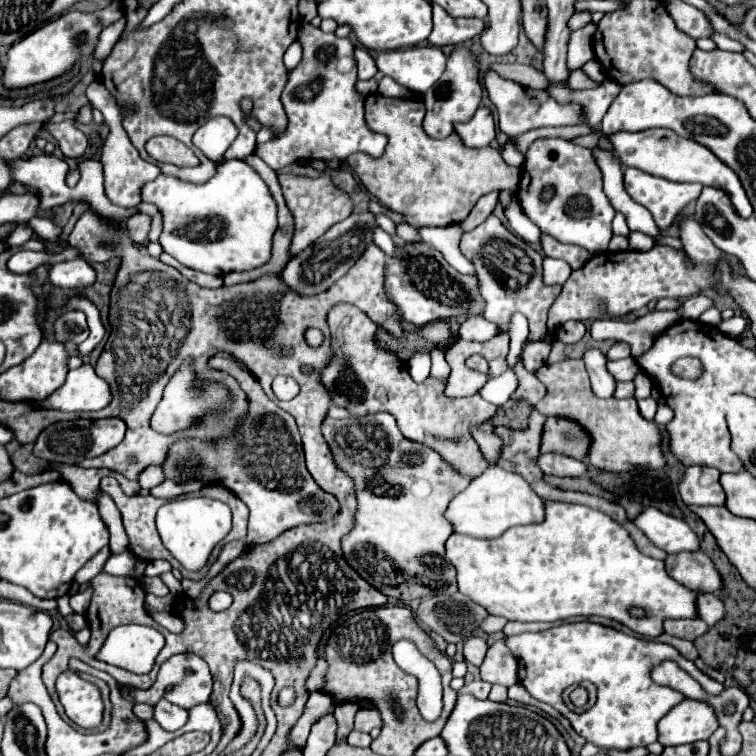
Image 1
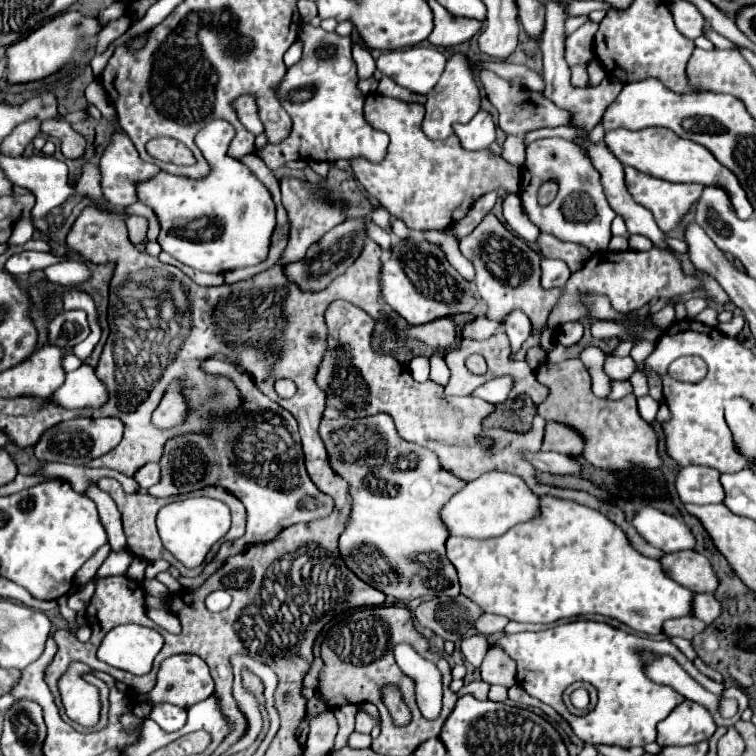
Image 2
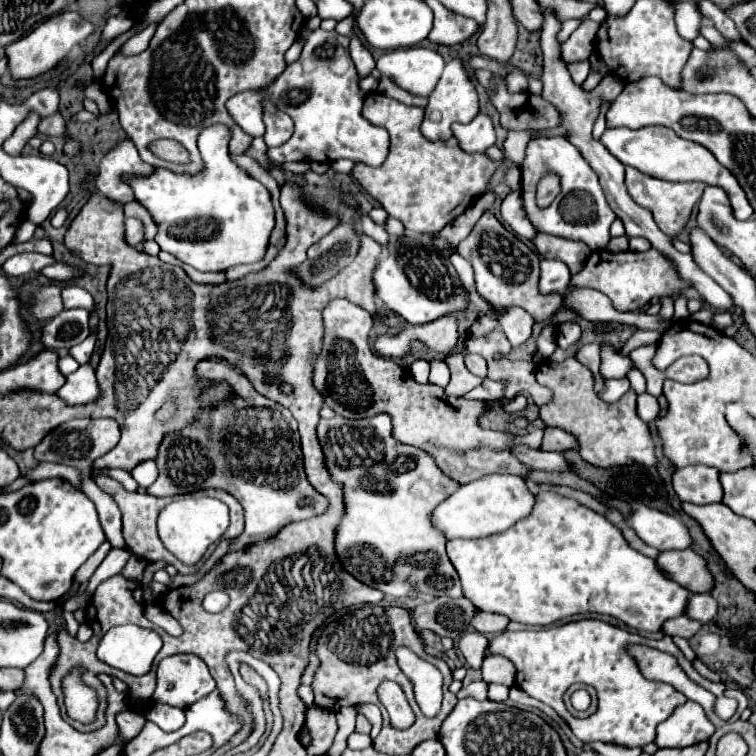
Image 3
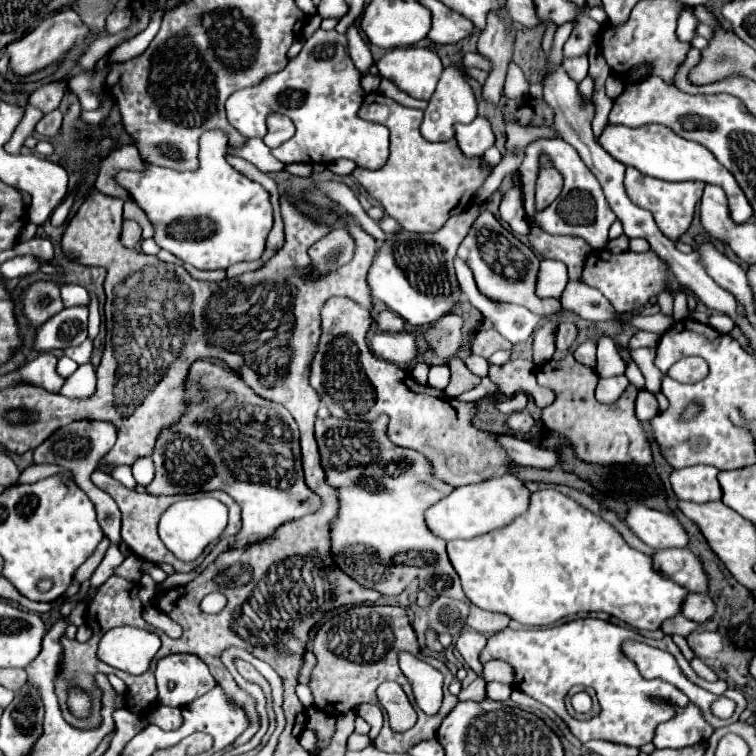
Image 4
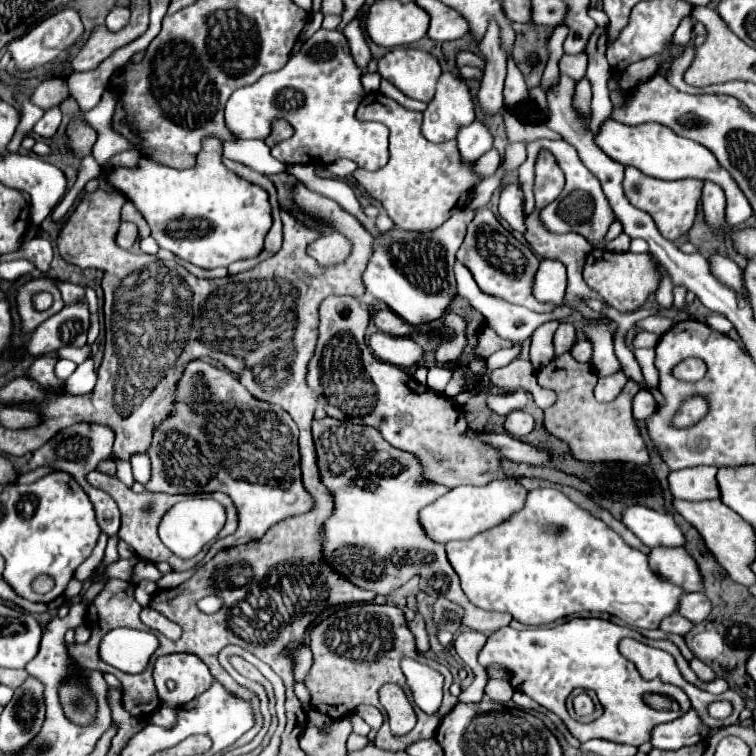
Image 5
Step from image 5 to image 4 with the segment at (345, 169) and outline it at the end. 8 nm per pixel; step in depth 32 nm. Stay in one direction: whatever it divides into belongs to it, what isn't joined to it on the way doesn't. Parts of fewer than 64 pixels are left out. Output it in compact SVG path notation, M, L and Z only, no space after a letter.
M336 160L332 164L328 164L328 170L338 174L338 176L350 176L350 172L356 168L356 164L352 160Z

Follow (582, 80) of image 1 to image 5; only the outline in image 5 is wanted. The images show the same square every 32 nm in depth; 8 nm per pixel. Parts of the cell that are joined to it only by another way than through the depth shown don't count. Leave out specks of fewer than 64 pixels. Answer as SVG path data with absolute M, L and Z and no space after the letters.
M585 53L577 55L564 54L559 62L559 69L568 75L572 80L582 80L584 72L586 72L588 58Z

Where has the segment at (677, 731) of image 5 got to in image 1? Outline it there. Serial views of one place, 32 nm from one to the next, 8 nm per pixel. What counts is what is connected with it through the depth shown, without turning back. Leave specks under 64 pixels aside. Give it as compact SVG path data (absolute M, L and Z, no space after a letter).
M684 700L660 720L658 742L662 746L692 744L696 740L708 740L716 728L718 722L708 704Z

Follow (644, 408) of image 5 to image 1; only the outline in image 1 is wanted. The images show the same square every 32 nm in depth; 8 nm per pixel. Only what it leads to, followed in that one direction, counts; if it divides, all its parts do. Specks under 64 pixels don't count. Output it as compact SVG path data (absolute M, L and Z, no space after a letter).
M648 397L638 400L637 403L641 415L645 419L653 421L658 407L657 402L652 397Z

